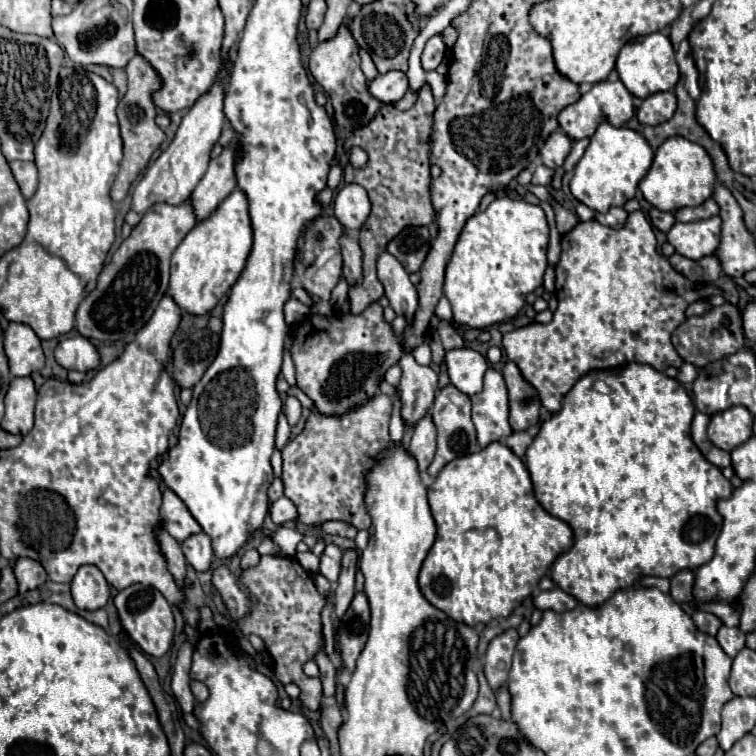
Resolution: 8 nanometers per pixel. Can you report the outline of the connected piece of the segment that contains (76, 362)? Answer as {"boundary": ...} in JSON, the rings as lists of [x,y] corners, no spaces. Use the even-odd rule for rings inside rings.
{"boundary":[[[80,334],[62,338],[54,350],[54,358],[62,368],[80,372],[88,372],[96,368],[100,362],[100,356],[92,342]]]}

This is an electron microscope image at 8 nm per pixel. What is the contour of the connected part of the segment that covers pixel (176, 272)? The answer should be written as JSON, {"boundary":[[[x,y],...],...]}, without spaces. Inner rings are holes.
{"boundary":[[[236,188],[222,200],[222,204],[208,218],[196,222],[194,228],[182,238],[182,242],[174,250],[168,292],[188,314],[198,316],[210,312],[240,276],[250,248],[252,228],[248,216],[248,200],[246,194],[240,188]]]}

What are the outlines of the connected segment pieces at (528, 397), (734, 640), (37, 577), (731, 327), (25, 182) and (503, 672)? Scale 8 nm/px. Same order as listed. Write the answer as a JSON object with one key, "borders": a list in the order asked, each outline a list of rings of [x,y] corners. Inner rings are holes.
{"borders":[[[[506,360],[502,366],[502,376],[510,396],[510,426],[514,432],[528,430],[540,418],[540,398],[536,390],[522,378],[512,360]]],[[[722,626],[716,634],[716,640],[718,644],[722,646],[722,650],[734,658],[742,648],[744,648],[744,640],[746,640],[746,634],[740,632],[740,628],[728,628],[728,626]]],[[[20,558],[16,562],[14,574],[18,578],[20,594],[26,592],[26,590],[34,590],[34,588],[42,586],[48,580],[48,574],[44,572],[42,564],[36,564],[36,560],[28,560],[28,558]]],[[[724,302],[722,306],[712,306],[704,316],[686,318],[672,332],[672,344],[684,362],[690,362],[694,366],[706,366],[714,360],[720,360],[720,358],[744,348],[742,314],[730,302]]],[[[10,162],[12,174],[22,190],[22,196],[28,200],[34,196],[36,192],[36,184],[38,184],[38,170],[34,162]]],[[[506,630],[488,644],[484,676],[492,690],[506,684],[506,678],[508,678],[508,672],[512,666],[512,654],[516,650],[518,638],[520,636],[516,630]]]]}

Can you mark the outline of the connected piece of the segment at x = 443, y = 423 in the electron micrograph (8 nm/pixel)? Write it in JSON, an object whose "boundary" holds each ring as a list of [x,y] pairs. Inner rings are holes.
{"boundary":[[[446,386],[446,388],[438,390],[430,414],[432,414],[434,424],[436,424],[436,428],[438,428],[438,448],[436,448],[434,460],[432,460],[432,464],[428,466],[426,472],[428,472],[432,478],[436,478],[438,472],[440,472],[448,462],[452,462],[454,458],[460,458],[460,456],[478,452],[480,446],[478,446],[478,442],[476,442],[476,430],[474,430],[474,424],[472,424],[472,420],[470,420],[470,398],[468,398],[464,392],[456,390],[454,386]]]}

